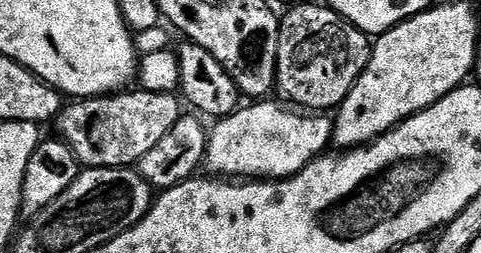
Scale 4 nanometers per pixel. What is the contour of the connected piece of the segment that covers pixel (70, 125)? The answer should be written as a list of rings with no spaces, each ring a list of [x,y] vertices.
[[[141,89],[125,90],[123,93],[113,93],[110,95],[97,95],[95,99],[77,99],[69,102],[61,110],[60,114],[54,120],[55,134],[64,140],[64,143],[74,153],[74,157],[80,163],[81,168],[87,169],[89,167],[131,167],[135,168],[142,157],[146,157],[146,153],[150,153],[150,149],[154,149],[154,145],[158,145],[158,141],[162,141],[162,137],[166,137],[166,133],[170,133],[170,129],[174,129],[174,125],[180,120],[182,114],[182,103],[175,94],[168,94],[166,92],[148,92]]]

